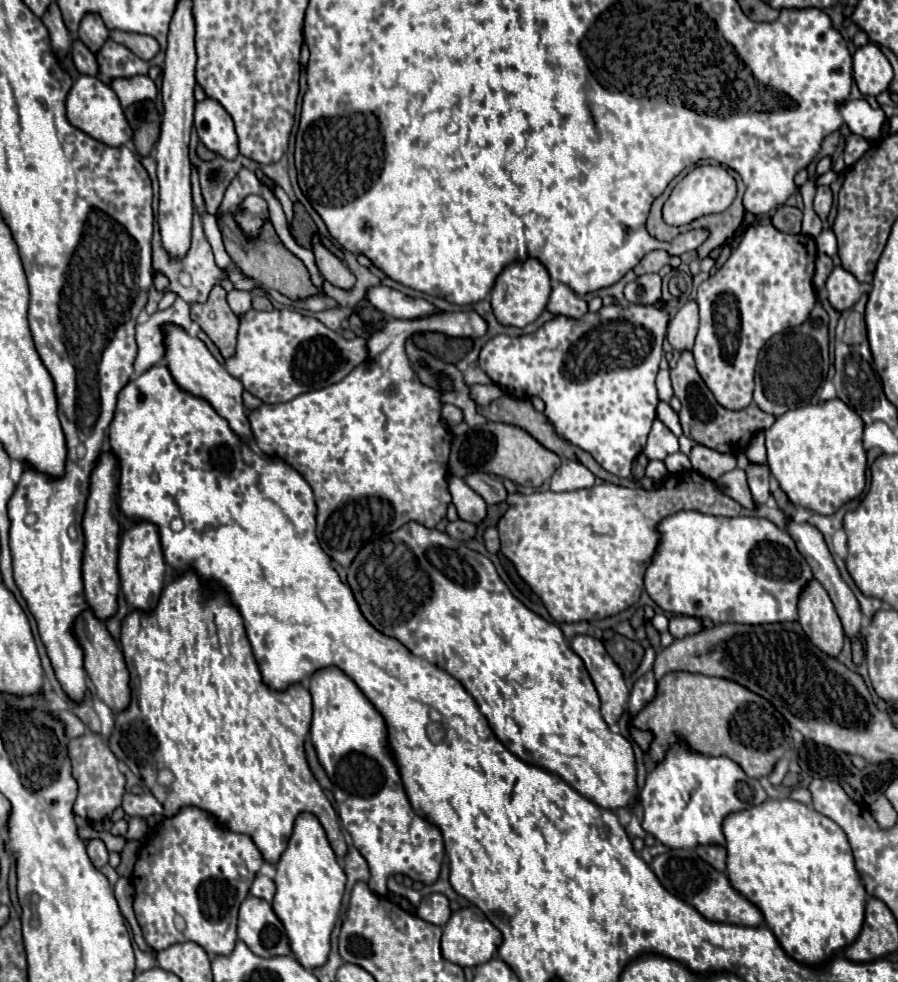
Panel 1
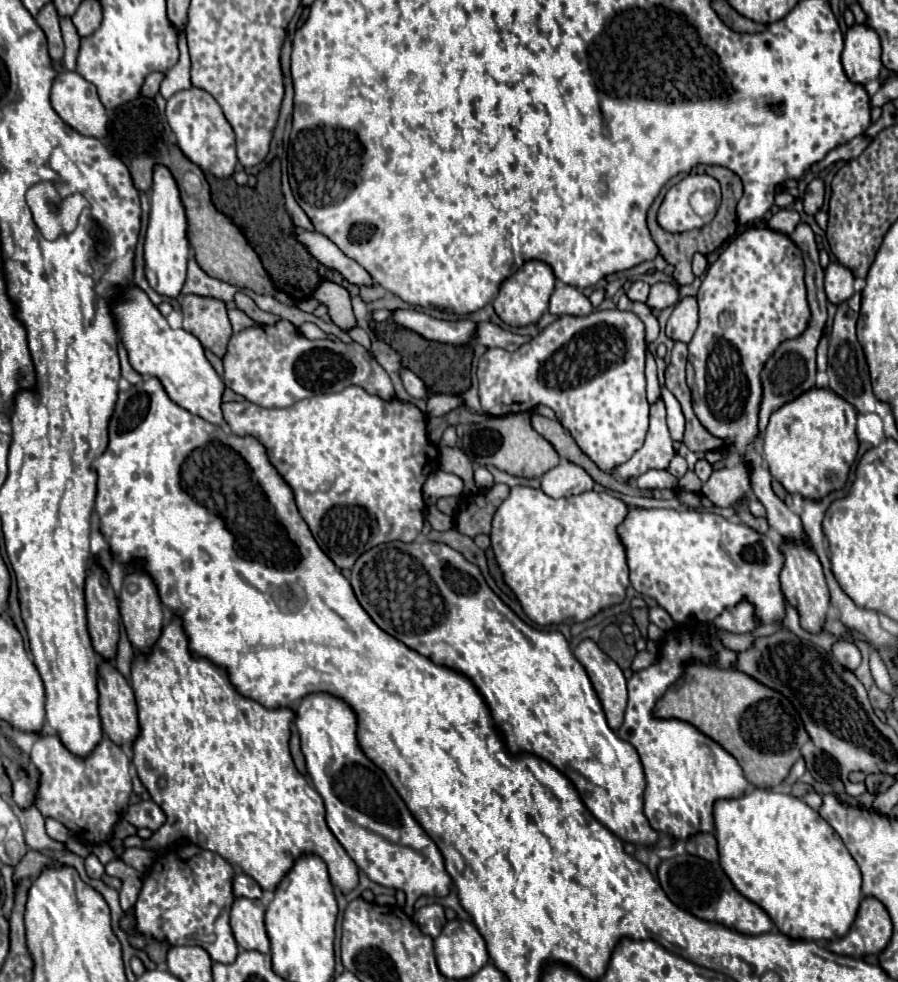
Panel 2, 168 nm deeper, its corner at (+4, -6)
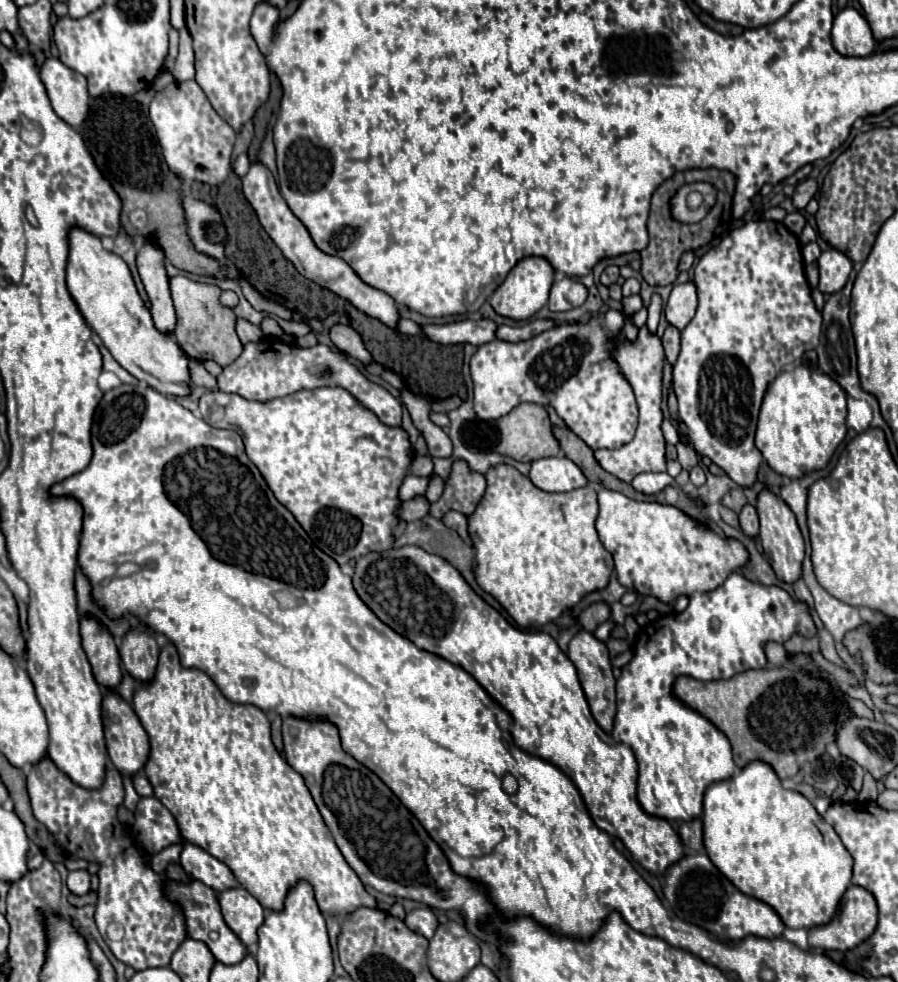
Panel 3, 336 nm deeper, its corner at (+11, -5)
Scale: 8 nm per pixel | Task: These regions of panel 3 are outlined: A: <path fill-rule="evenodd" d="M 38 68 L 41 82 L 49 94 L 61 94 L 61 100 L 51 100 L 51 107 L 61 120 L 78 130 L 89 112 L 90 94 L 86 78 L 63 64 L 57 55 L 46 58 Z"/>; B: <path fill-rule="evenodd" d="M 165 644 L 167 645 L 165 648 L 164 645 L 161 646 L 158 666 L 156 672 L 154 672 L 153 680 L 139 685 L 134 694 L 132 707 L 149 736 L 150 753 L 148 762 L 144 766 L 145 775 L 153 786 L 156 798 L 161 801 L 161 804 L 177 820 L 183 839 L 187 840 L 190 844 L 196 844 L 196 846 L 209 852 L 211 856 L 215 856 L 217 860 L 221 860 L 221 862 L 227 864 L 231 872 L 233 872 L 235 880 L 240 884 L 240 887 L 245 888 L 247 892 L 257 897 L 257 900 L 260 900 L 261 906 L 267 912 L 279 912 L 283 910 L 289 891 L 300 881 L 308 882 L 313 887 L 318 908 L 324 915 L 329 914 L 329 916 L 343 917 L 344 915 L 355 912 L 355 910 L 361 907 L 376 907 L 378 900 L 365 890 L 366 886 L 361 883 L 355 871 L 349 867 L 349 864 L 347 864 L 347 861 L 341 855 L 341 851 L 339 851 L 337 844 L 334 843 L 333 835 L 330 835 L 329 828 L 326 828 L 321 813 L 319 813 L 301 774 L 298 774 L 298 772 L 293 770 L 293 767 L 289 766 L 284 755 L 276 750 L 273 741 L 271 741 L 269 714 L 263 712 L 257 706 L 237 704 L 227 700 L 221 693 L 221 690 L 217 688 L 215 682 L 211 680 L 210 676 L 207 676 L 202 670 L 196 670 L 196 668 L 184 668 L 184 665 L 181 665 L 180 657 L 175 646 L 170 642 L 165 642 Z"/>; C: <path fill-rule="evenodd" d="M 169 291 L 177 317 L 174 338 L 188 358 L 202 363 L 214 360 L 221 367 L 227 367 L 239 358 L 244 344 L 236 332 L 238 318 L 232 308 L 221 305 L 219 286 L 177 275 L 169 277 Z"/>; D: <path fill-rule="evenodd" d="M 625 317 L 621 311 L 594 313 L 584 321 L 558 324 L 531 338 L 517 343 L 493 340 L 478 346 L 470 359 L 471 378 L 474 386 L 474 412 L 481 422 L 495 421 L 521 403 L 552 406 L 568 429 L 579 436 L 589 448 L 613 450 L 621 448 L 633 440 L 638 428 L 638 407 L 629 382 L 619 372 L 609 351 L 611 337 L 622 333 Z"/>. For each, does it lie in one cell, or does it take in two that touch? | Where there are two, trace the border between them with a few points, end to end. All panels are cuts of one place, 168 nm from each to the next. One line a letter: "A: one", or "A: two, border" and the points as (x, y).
A: one
B: one
C: one
D: one

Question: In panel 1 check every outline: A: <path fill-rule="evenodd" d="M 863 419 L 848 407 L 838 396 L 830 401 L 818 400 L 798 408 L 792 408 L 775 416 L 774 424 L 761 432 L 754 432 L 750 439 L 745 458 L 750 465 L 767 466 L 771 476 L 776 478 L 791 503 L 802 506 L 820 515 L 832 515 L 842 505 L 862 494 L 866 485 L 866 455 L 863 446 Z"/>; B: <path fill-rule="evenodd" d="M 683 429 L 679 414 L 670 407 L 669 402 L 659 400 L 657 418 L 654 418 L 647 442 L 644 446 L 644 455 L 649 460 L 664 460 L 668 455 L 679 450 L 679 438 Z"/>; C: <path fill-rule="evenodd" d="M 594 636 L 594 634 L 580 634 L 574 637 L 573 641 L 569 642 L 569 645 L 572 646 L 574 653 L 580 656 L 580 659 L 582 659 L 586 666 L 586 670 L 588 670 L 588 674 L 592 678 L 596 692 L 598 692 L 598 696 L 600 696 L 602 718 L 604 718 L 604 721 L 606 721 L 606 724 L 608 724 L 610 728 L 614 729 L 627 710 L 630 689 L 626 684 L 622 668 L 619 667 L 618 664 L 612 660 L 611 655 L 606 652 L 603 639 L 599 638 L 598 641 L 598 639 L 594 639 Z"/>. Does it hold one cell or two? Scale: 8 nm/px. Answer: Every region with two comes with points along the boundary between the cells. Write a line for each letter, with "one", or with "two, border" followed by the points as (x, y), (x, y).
A: two, border (764, 431), (766, 448), (766, 464)
B: two, border (657, 418), (668, 427), (678, 438)
C: one

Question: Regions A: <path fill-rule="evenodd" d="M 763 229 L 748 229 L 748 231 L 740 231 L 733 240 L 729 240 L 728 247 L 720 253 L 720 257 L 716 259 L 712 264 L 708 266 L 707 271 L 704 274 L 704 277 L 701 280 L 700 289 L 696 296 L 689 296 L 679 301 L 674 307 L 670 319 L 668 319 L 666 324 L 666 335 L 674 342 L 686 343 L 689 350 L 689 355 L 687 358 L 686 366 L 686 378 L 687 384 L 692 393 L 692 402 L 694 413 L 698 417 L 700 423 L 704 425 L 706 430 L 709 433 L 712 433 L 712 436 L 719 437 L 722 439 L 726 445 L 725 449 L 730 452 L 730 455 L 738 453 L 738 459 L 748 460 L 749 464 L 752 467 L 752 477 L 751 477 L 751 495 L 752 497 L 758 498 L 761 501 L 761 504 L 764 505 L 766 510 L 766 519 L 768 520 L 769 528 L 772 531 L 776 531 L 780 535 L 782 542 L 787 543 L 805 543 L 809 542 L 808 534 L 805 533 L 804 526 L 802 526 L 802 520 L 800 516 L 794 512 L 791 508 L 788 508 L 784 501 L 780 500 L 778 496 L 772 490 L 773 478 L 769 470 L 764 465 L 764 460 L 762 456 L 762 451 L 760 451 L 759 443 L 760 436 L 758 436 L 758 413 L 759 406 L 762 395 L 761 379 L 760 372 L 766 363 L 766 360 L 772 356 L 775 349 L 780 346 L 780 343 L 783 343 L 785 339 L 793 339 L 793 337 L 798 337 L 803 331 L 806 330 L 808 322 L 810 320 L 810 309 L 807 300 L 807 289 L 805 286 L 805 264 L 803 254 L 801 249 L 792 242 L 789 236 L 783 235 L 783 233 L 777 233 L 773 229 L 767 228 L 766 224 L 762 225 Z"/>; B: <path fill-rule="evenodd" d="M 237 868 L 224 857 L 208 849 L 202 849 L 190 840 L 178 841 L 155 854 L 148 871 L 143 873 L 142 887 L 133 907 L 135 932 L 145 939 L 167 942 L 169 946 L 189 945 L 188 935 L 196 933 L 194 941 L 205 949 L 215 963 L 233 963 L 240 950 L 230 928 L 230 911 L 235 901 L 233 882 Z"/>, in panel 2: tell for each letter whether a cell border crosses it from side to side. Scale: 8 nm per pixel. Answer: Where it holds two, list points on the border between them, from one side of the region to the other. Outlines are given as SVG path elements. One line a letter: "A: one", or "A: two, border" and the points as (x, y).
A: two, border (695, 297), (698, 308), (697, 326), (690, 340), (686, 343)
B: one

